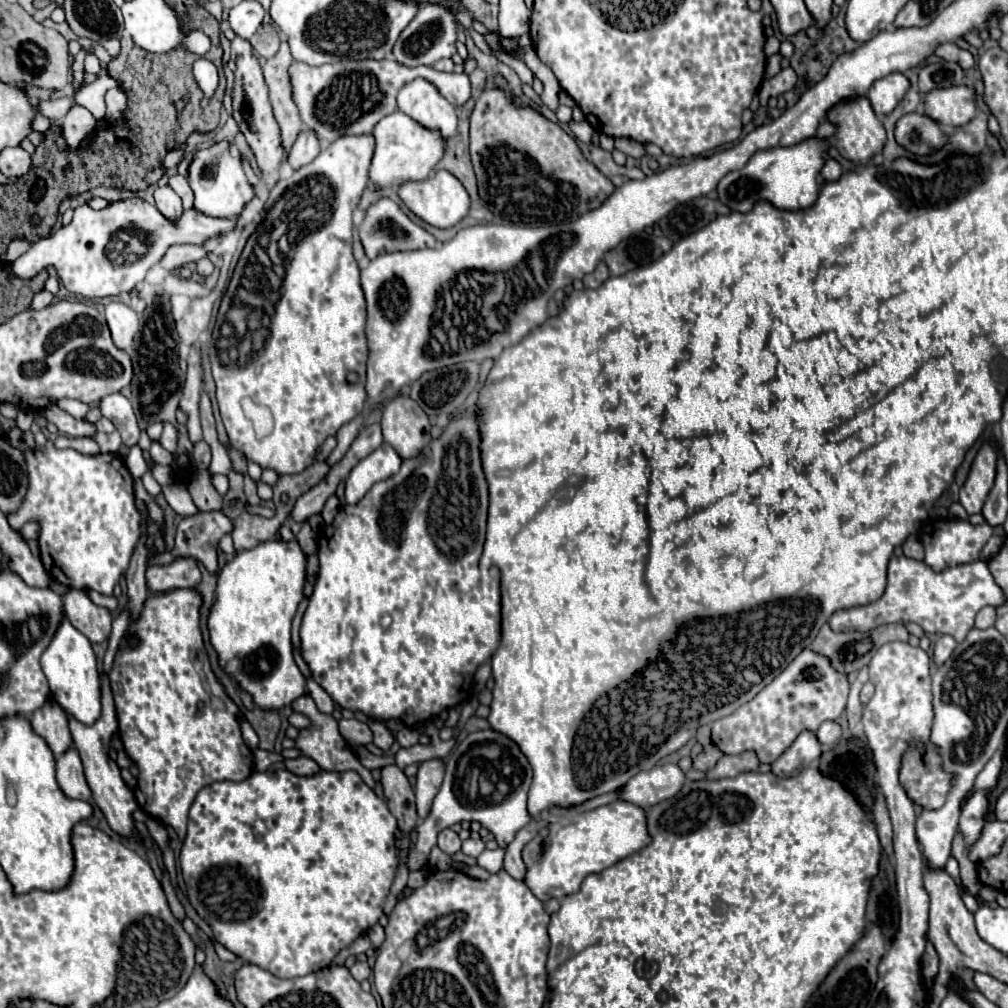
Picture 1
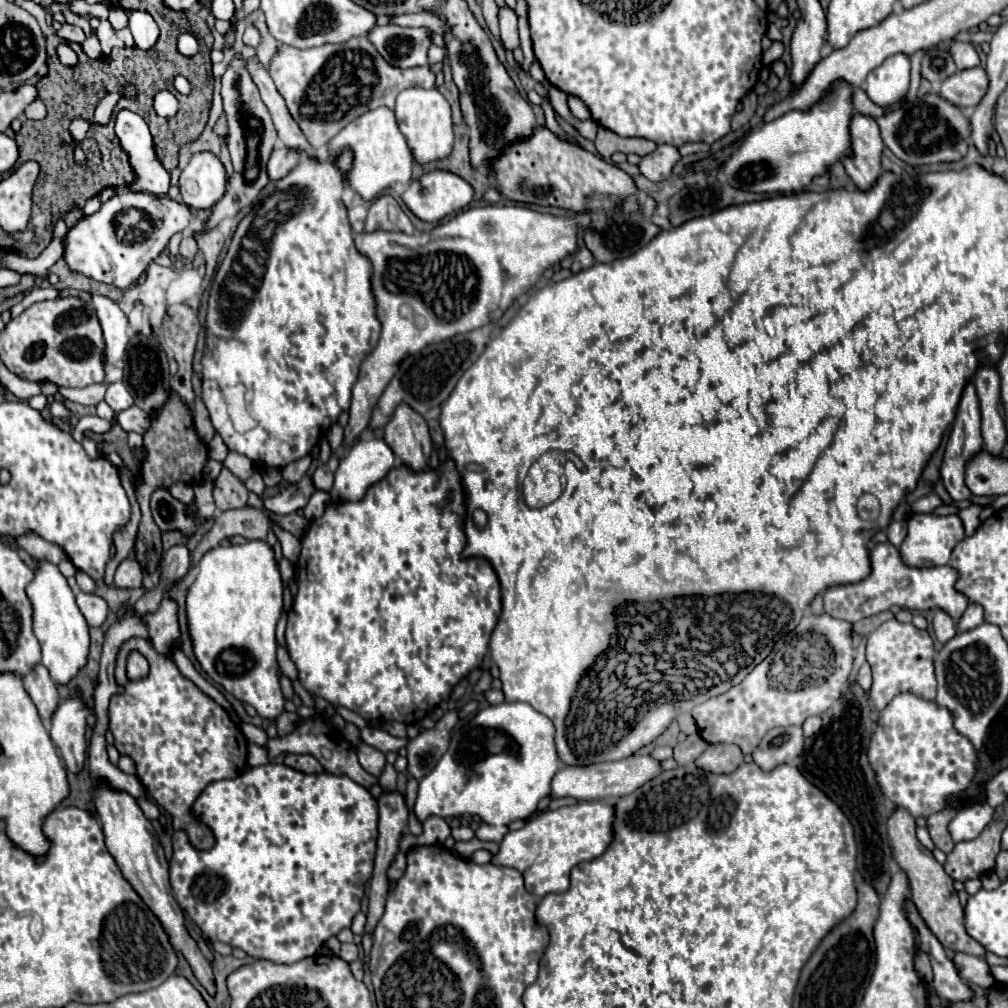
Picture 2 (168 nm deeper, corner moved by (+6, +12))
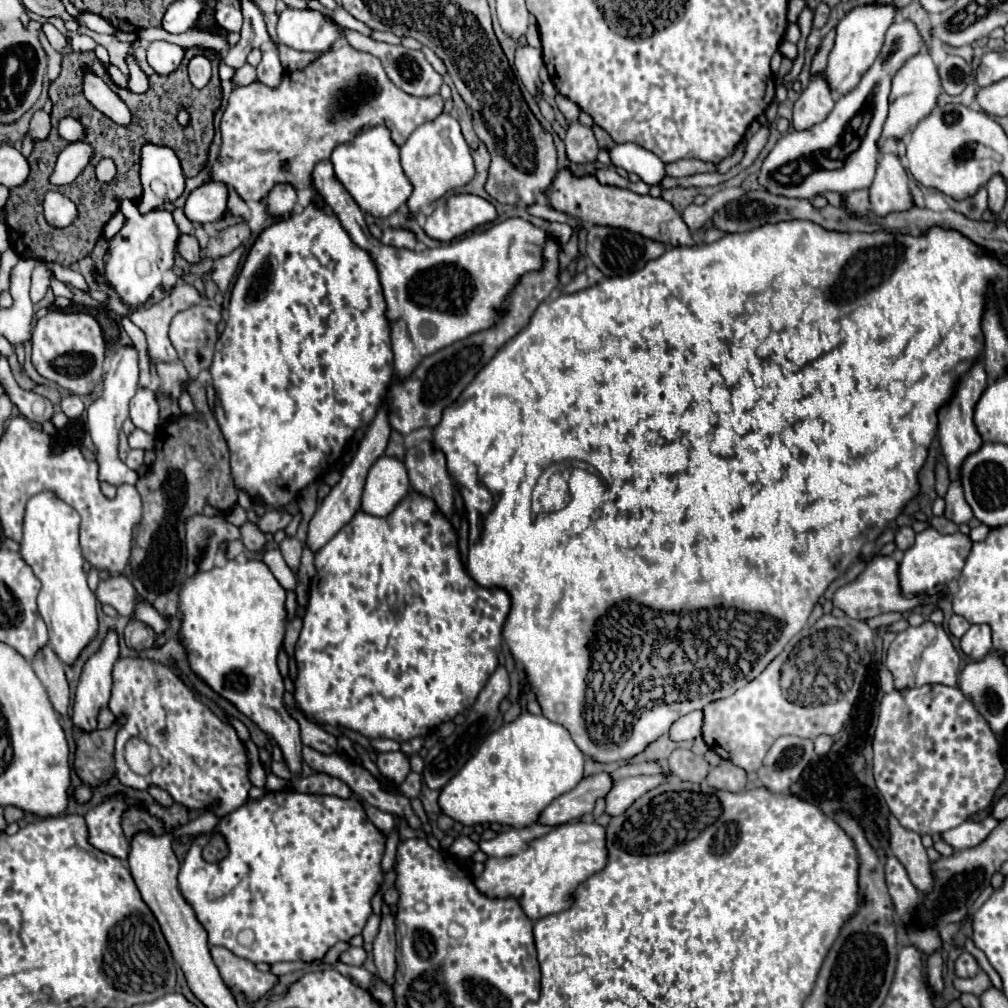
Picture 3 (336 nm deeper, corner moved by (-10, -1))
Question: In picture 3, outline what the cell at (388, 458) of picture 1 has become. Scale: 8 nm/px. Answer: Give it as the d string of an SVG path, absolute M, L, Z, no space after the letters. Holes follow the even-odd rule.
M380 456L368 470L360 510L372 516L388 516L408 492L408 472L402 460Z

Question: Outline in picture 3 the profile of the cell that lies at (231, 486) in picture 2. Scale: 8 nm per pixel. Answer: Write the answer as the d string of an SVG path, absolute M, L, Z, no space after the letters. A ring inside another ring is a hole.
M252 522L242 524L240 526L240 534L242 534L242 542L246 544L248 550L262 550L266 538L264 538L264 534L256 526L252 526Z

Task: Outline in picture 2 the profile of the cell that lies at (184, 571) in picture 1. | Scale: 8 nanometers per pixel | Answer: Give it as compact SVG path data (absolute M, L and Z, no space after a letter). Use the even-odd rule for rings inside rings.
M130 555L118 565L118 569L114 573L114 587L116 589L136 589L136 587L140 587L142 577L144 577L142 567L134 559L134 555Z

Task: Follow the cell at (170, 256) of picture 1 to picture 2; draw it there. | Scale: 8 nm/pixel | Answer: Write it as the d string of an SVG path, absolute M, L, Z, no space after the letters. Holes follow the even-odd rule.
M238 57L232 59L228 71L222 77L222 99L224 99L224 113L228 119L228 151L234 165L234 175L226 187L224 197L214 205L214 211L204 225L204 231L214 229L222 219L234 217L242 207L250 205L260 189L268 183L266 175L266 163L274 149L274 143L278 139L276 129L272 125L272 117L266 109L266 105L260 101L260 93L246 69L246 63Z

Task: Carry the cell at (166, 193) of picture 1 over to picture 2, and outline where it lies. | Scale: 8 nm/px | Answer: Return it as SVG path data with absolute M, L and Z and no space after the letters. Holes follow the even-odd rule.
M122 109L116 115L116 137L120 139L122 149L128 153L130 165L132 165L132 169L136 173L136 179L128 185L128 189L134 191L134 193L136 191L146 191L146 193L152 193L152 195L166 195L168 187L170 187L170 173L164 169L164 165L156 157L152 135L150 135L150 129L148 129L146 121L140 115Z

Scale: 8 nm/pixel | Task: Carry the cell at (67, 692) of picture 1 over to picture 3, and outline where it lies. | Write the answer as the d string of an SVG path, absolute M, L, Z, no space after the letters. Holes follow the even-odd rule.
M40 492L26 504L24 538L20 542L20 556L42 582L38 612L48 626L50 646L66 666L72 666L98 634L96 596L90 592L82 570L84 558L78 546L78 524L80 516L72 506L60 502L52 492Z

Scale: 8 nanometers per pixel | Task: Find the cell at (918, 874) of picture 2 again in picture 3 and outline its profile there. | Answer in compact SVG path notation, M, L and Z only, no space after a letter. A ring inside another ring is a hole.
M890 816L888 828L890 828L892 854L902 862L912 884L918 888L918 892L930 894L936 880L934 880L934 872L932 872L932 862L928 860L920 834L904 828L894 816Z

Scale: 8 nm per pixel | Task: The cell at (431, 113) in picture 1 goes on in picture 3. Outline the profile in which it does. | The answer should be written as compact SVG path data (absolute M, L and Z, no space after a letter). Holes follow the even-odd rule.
M442 112L434 120L420 124L412 132L412 136L404 142L404 146L400 148L400 158L402 158L404 174L408 174L410 182L414 184L414 192L408 200L412 214L418 214L418 210L422 206L432 204L434 200L444 196L448 190L468 184L474 176L472 154L462 136L460 124L454 116L450 116L446 112Z

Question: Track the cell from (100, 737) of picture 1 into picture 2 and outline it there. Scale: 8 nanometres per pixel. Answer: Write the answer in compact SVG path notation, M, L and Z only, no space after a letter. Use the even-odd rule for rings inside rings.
M98 783L98 789L94 791L94 807L96 807L98 819L102 823L106 847L112 853L114 861L118 863L124 879L136 889L136 893L142 897L142 901L148 905L148 909L160 919L160 923L164 925L164 931L168 933L168 939L172 941L172 947L176 949L176 953L184 955L184 959L188 961L188 965L190 965L194 977L200 981L200 985L210 995L216 995L212 965L204 959L204 955L198 949L198 943L190 937L190 933L186 929L184 911L172 897L172 889L170 889L170 881L168 881L168 861L164 857L164 849L158 841L158 835L152 827L152 823L144 817L142 809L138 807L134 797L130 797L128 793L116 793L102 783Z

